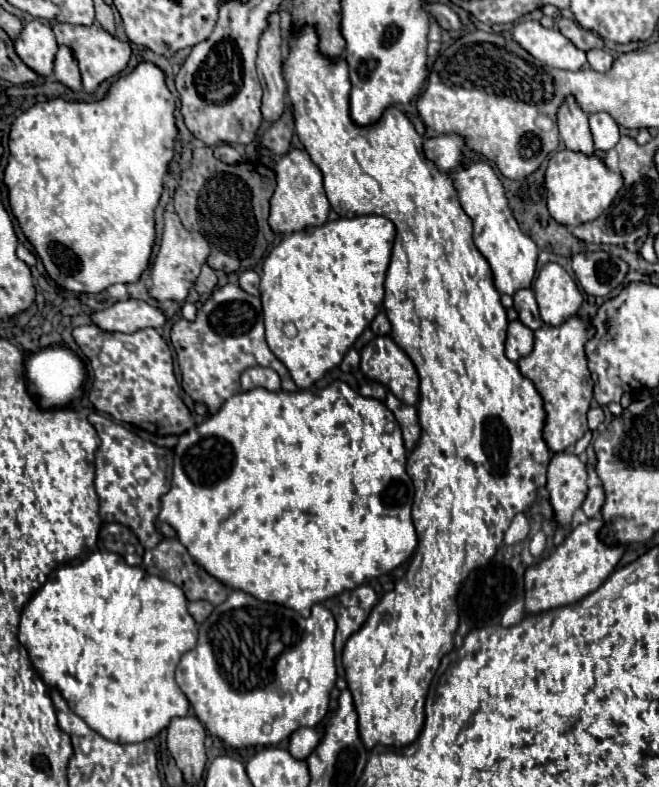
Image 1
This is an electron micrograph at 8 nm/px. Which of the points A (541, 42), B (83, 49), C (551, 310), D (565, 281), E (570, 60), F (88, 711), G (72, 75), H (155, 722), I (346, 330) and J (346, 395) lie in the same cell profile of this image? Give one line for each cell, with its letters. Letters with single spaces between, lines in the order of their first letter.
A E
B
C D
F H
G
I
J

